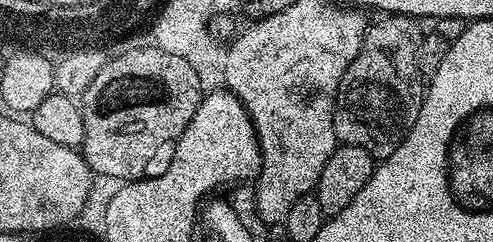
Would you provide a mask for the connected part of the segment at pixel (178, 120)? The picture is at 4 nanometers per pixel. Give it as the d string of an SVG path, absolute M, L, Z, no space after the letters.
M153 46L146 48L130 48L127 52L122 52L119 56L114 56L103 63L100 74L96 74L96 78L92 78L92 86L88 86L88 90L80 98L82 105L82 113L84 114L84 142L80 149L86 165L90 167L91 173L95 177L107 176L110 180L122 180L118 182L129 182L131 180L157 180L160 174L164 174L164 170L168 170L168 166L173 164L174 155L176 154L176 146L181 140L184 130L192 122L192 118L198 114L198 107L204 95L204 85L201 78L197 76L192 66L184 58L178 57L170 49L160 50Z

